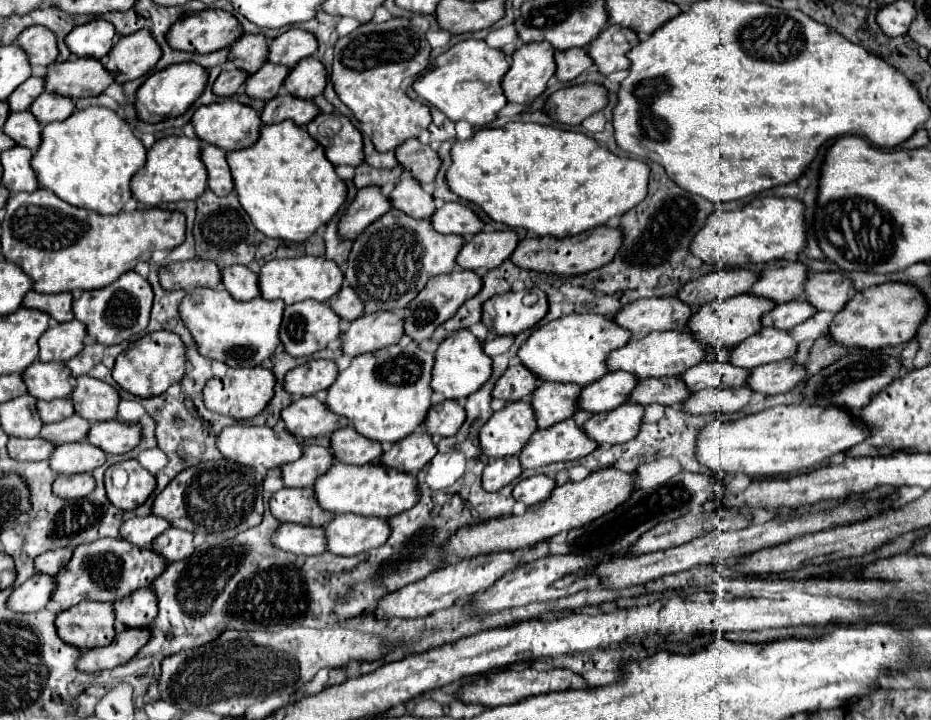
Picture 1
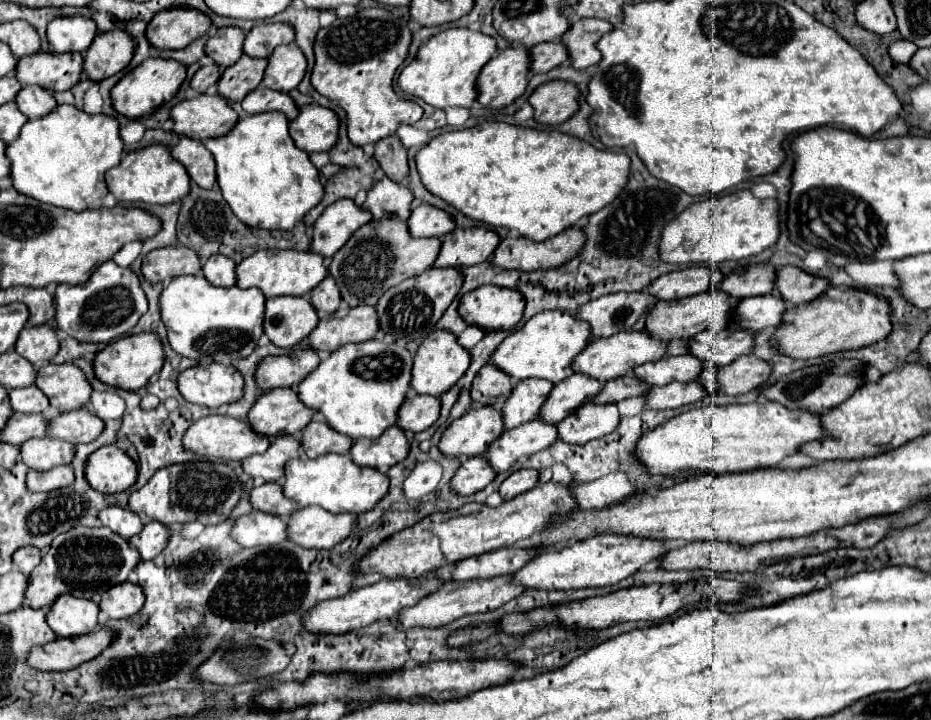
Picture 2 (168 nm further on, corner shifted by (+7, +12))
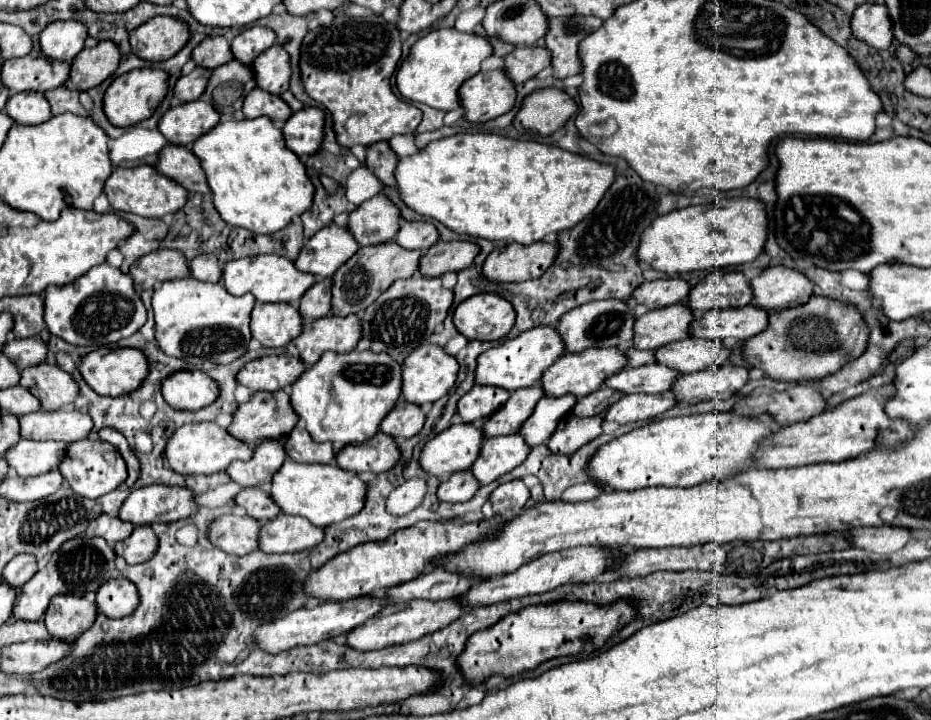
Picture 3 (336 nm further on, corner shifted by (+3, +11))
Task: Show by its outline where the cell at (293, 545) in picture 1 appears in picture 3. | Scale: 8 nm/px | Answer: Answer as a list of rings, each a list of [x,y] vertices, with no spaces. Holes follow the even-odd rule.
[[[231,513],[221,515],[209,525],[209,541],[225,553],[247,555],[255,551],[255,541],[259,535],[259,523],[247,515]]]

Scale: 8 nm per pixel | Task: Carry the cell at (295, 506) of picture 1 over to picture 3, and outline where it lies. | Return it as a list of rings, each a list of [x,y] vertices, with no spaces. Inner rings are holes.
[[[259,487],[241,489],[235,495],[235,503],[239,507],[243,507],[249,517],[253,517],[253,519],[257,519],[261,523],[279,515],[279,509],[275,509],[275,505],[271,505],[271,499],[267,497],[267,491],[259,489]]]

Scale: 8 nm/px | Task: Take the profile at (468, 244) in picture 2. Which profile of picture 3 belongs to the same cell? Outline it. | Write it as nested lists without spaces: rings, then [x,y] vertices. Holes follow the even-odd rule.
[[[437,241],[433,247],[429,247],[427,253],[421,255],[419,261],[419,273],[423,277],[441,277],[447,271],[459,271],[473,263],[477,257],[479,247],[469,241],[451,241],[443,243]]]

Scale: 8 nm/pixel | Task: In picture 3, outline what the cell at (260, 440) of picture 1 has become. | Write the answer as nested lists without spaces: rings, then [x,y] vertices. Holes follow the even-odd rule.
[[[215,423],[183,425],[175,429],[175,433],[167,439],[165,447],[165,459],[171,471],[179,475],[211,475],[217,471],[225,471],[231,461],[245,461],[247,457],[251,457],[251,447],[243,445],[241,441],[235,441],[233,437],[227,437],[227,431]]]

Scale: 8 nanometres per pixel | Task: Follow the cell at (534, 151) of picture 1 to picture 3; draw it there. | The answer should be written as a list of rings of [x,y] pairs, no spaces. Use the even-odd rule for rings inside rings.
[[[459,133],[431,141],[425,149],[417,151],[411,157],[401,157],[395,169],[395,179],[399,197],[409,209],[443,223],[455,233],[489,241],[531,245],[549,233],[571,229],[583,217],[587,217],[615,179],[615,169],[589,157],[537,141],[515,141],[493,133]]]

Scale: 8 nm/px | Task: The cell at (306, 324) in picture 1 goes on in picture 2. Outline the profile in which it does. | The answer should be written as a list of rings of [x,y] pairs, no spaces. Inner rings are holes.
[[[303,296],[267,298],[265,334],[279,348],[293,348],[319,324],[315,306]]]

